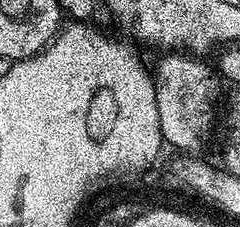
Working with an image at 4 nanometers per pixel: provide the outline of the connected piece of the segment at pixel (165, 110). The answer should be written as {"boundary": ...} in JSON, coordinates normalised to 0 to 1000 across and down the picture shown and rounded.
{"boundary":[[[683,238],[642,295],[650,445],[658,449],[658,537],[688,639],[721,634],[750,661],[817,661],[867,599],[883,524],[900,511],[900,419],[917,388],[900,374],[908,335],[879,295],[846,282],[846,260],[800,238]]]}

